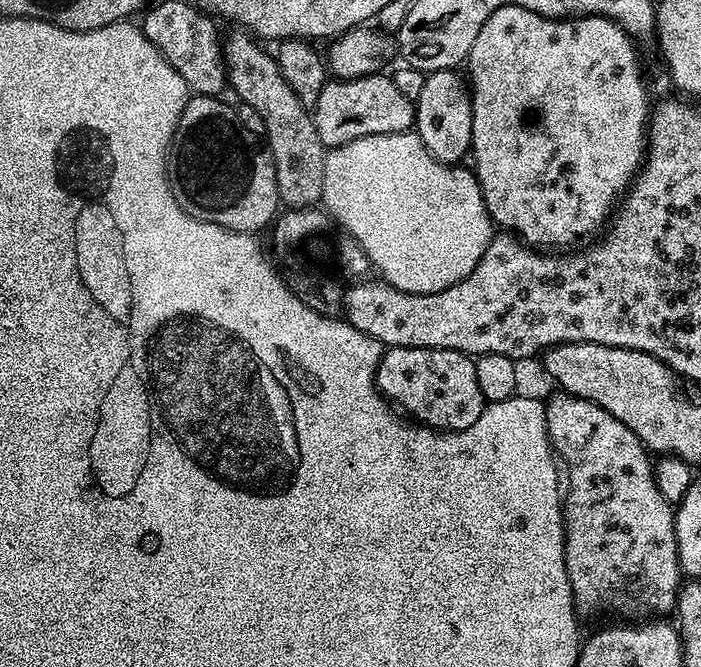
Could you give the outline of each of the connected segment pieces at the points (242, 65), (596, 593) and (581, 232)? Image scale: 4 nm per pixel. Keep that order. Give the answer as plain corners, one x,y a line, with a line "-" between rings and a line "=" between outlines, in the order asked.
235,30
223,41
224,67
228,74
228,84
236,91
236,100
254,106
258,114
262,114
264,123
263,139
266,147
272,153
278,194
281,205
293,208
311,208
321,203
324,195
324,154
325,146
318,138
318,130
312,121
312,114
302,102
298,102
298,94
290,90
290,82
282,78
282,70
276,65
275,55
267,52
265,45
255,35
244,30
=
559,394
546,400
544,404
544,417
546,418
546,430
548,440
552,443
553,453
558,457
563,471
566,473
566,491
562,496
564,506
564,565
570,578
572,587
572,601
576,604
576,611
581,617
588,616
591,612
609,612
624,622
647,622
653,618
664,618
668,611
675,609
682,587
682,573
678,562
678,546
676,545
676,514
673,505
668,502
655,484
653,461
644,444
614,414
610,414
602,406
598,406
589,400
583,400
577,396
=
504,5
490,14
490,18
483,23
474,46
470,48
466,59
466,67
468,66
466,76
470,81
472,94
470,160
473,160
471,163
474,165
474,175
480,184
482,198
486,202
486,210
493,225
500,227
501,224
504,227
501,229
519,236
525,244
540,250
572,250
581,242
591,241
597,234
605,231
618,201
632,187
632,182
636,179
636,173
639,172
646,155
650,103
648,104
648,88
644,85
644,72
640,69
640,56
636,53
636,46
637,41
608,16
548,19
532,10
514,5

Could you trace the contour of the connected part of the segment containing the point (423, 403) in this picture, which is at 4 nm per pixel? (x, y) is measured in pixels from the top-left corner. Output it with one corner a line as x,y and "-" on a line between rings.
388,348
376,368
376,387
380,389
380,395
397,409
405,408
415,423
426,428
438,428
441,432
457,432
466,430
466,426
474,426
486,406
478,387
478,377
474,374
475,365
475,359
465,352
437,348

